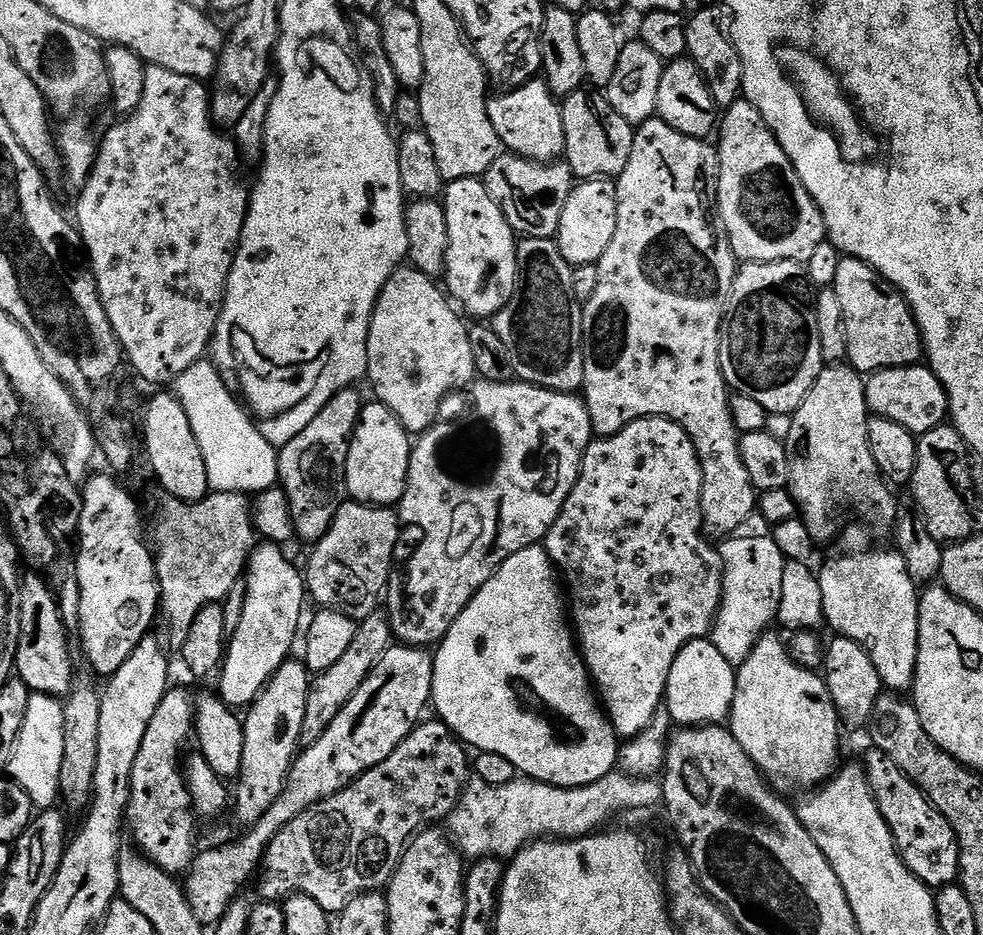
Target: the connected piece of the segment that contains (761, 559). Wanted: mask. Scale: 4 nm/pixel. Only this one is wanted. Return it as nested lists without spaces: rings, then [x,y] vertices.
[[[736,534],[725,539],[719,545],[720,562],[724,566],[724,589],[720,595],[720,610],[716,614],[716,622],[712,625],[710,639],[714,646],[718,646],[718,654],[726,658],[733,666],[739,666],[746,662],[746,658],[754,650],[760,637],[769,631],[774,624],[776,615],[780,609],[782,598],[782,574],[786,563],[782,550],[772,541],[771,535],[744,536]]]

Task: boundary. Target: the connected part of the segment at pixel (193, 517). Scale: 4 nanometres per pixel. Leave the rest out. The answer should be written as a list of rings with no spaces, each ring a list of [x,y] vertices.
[[[161,491],[159,493],[160,501],[156,504],[156,509],[152,512],[153,524],[150,524],[150,540],[154,545],[154,561],[156,564],[156,579],[160,585],[160,607],[158,609],[159,619],[164,619],[164,628],[168,631],[168,640],[166,636],[166,648],[169,653],[179,653],[180,647],[186,642],[186,634],[190,634],[190,626],[194,626],[194,618],[198,618],[198,610],[202,610],[211,604],[220,604],[225,601],[234,584],[242,579],[248,567],[248,558],[252,555],[252,549],[258,543],[256,529],[252,526],[252,514],[250,511],[250,500],[242,492],[212,492],[206,499],[199,500],[193,504],[187,504],[184,500],[176,500],[170,493]]]

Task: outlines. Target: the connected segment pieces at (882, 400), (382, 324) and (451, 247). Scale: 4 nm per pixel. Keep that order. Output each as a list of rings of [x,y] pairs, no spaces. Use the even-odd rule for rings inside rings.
[[[923,363],[911,364],[905,368],[887,368],[881,372],[871,373],[864,381],[864,397],[872,416],[881,416],[890,422],[898,422],[898,426],[906,426],[906,430],[910,430],[917,438],[925,436],[930,430],[945,423],[950,412],[950,397],[946,394],[944,382],[936,377],[931,367]]]
[[[411,266],[397,268],[390,282],[386,282],[376,309],[372,311],[368,331],[367,379],[372,380],[376,387],[375,399],[385,404],[410,434],[427,432],[437,423],[440,403],[455,388],[467,389],[477,379],[474,354],[470,351],[469,325],[463,324],[459,315],[461,313],[446,299],[445,289],[433,277]]]
[[[483,179],[451,181],[442,193],[442,203],[448,227],[446,266],[442,277],[447,295],[465,313],[468,311],[470,315],[477,316],[480,319],[477,321],[491,321],[514,294],[518,274],[517,233],[512,231],[510,222],[506,222],[506,214],[502,214],[498,202],[490,198]]]

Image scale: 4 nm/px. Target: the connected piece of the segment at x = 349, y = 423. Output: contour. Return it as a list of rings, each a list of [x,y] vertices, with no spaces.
[[[351,387],[334,394],[334,398],[318,410],[314,422],[310,422],[298,438],[290,438],[279,449],[278,484],[288,499],[294,530],[299,539],[309,542],[321,540],[330,530],[340,505],[345,503],[346,458],[350,454],[350,442],[356,423],[360,421],[362,407],[362,399],[356,391],[355,387]]]

